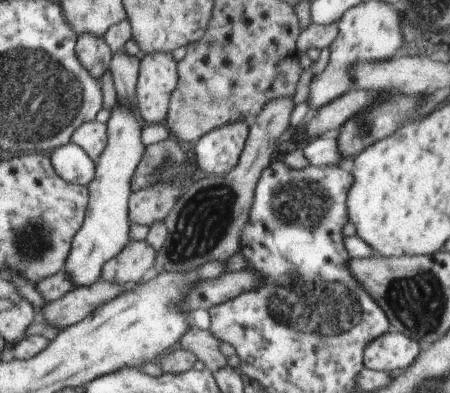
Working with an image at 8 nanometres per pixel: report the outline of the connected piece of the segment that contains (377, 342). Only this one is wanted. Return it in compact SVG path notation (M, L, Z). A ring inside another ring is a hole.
M389 330L368 343L368 368L375 371L394 372L407 368L423 352L424 346L403 332Z

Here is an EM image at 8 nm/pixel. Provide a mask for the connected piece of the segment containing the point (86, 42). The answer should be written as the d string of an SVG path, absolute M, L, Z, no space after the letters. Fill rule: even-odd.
M85 32L78 36L76 52L81 63L101 82L101 76L110 70L113 55L105 38Z

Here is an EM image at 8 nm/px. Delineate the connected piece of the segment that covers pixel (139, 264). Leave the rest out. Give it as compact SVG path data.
M132 240L118 256L103 268L102 279L122 286L135 286L144 272L156 263L158 252L148 241Z

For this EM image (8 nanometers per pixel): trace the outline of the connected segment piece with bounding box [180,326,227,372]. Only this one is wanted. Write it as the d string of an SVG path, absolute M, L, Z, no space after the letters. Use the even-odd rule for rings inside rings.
M192 327L180 339L181 348L195 354L197 360L204 363L206 369L214 372L224 368L227 358L220 351L220 341L209 331Z

